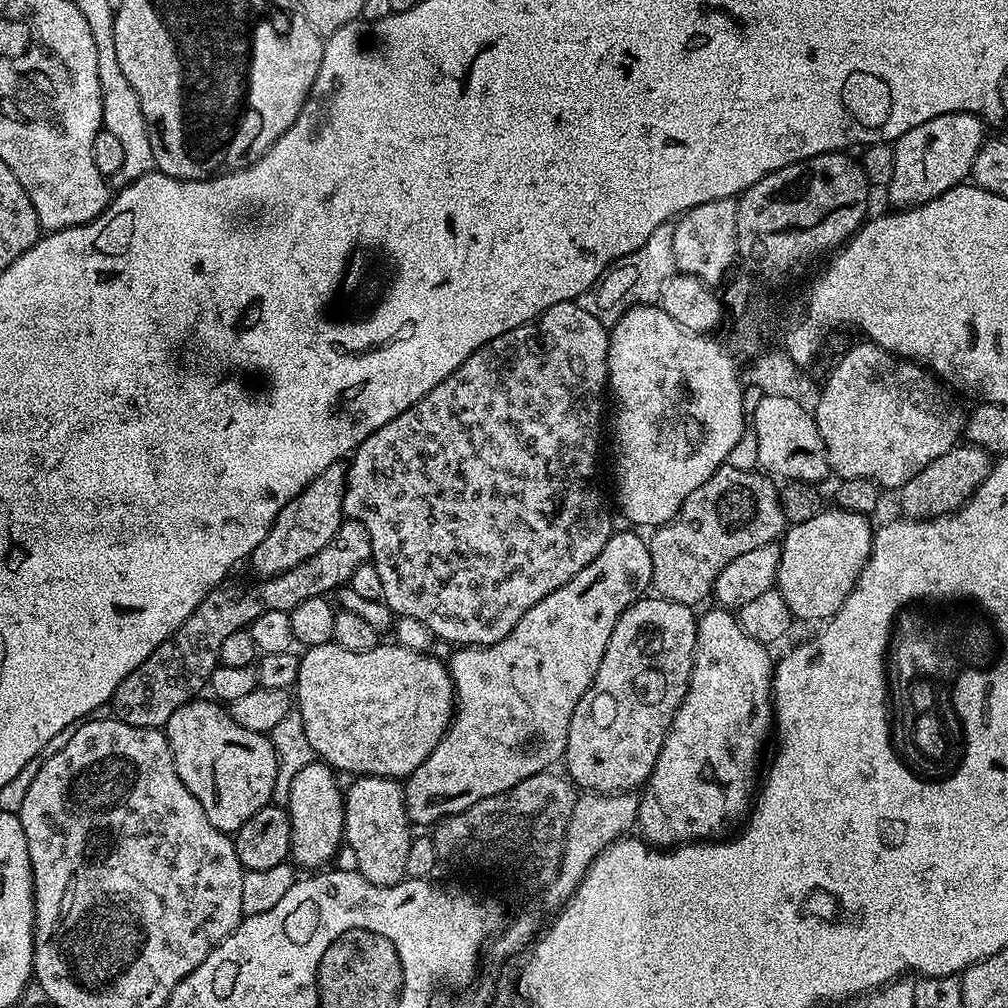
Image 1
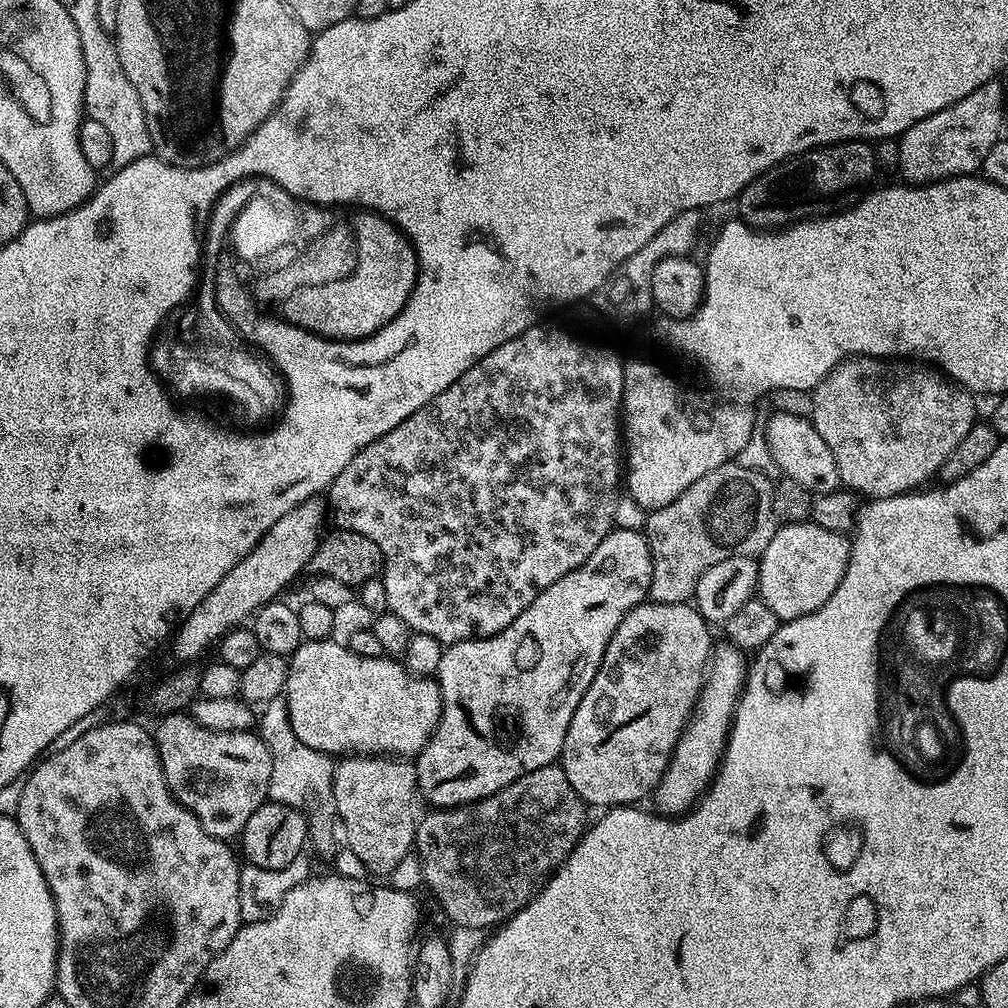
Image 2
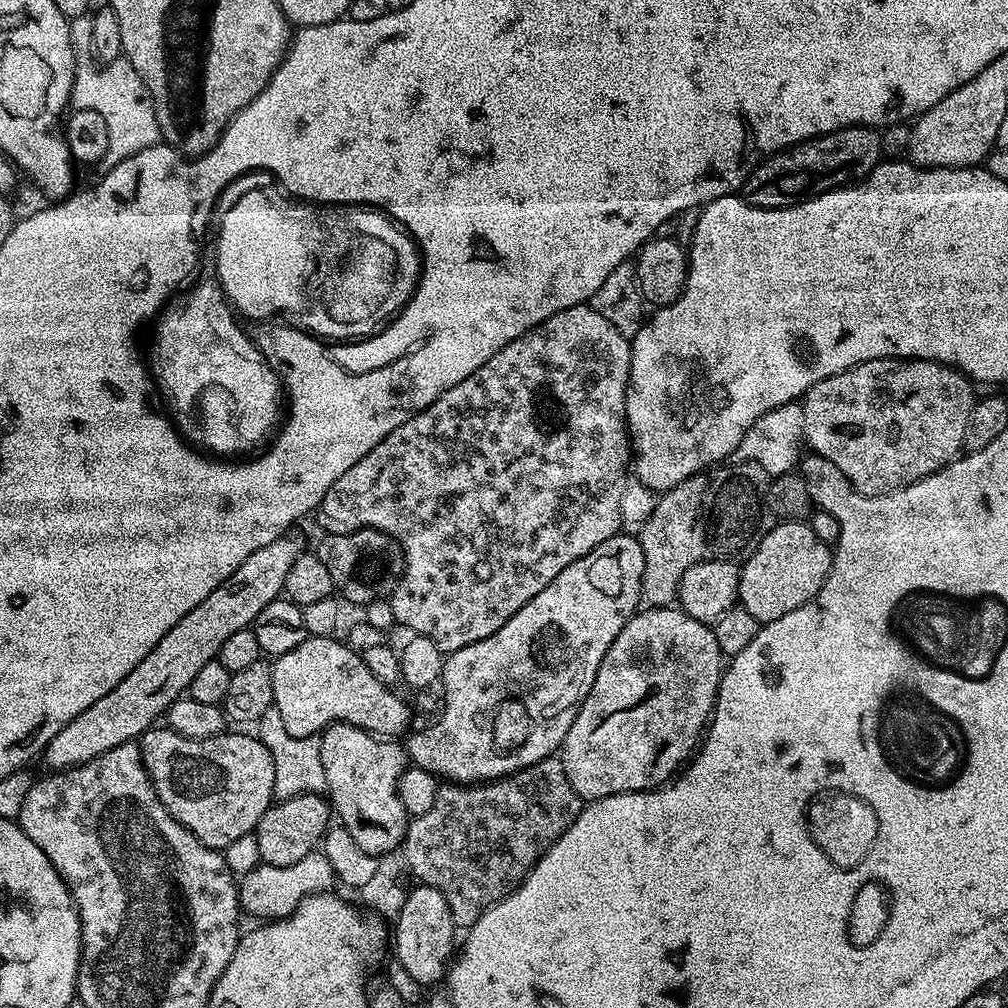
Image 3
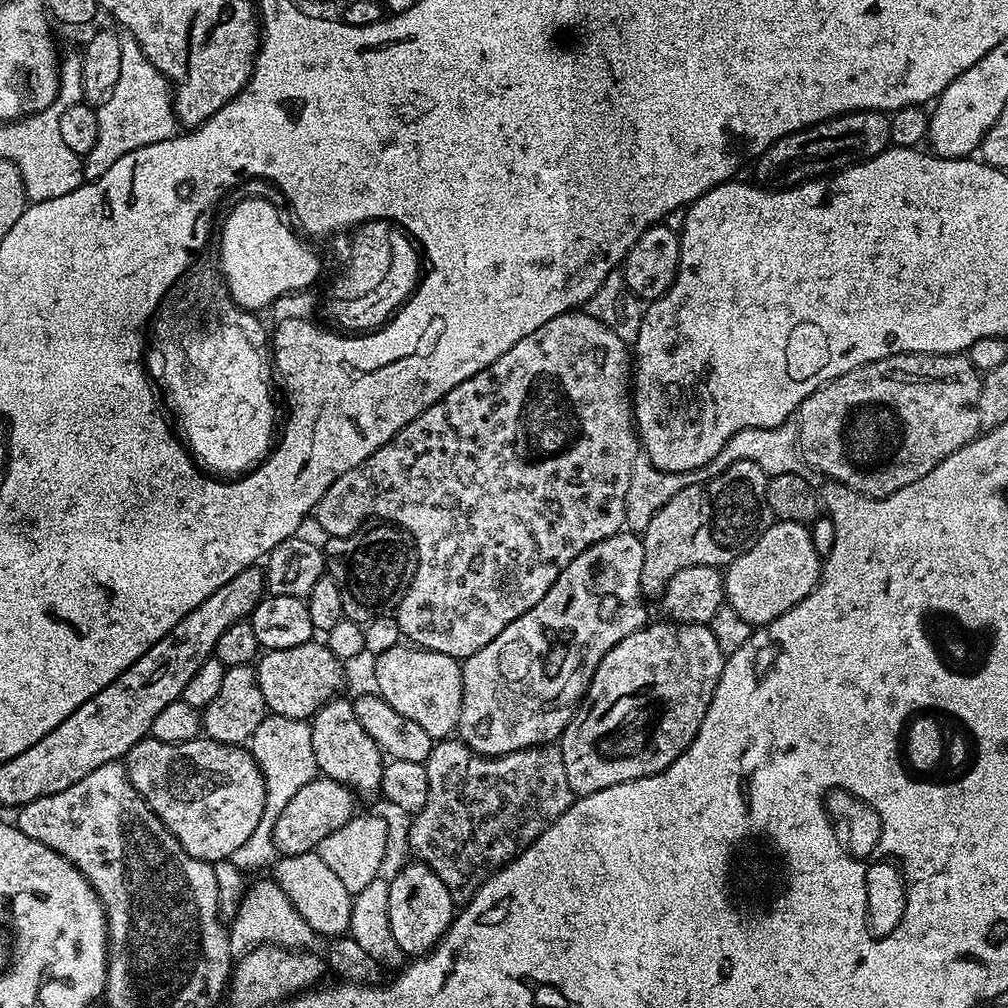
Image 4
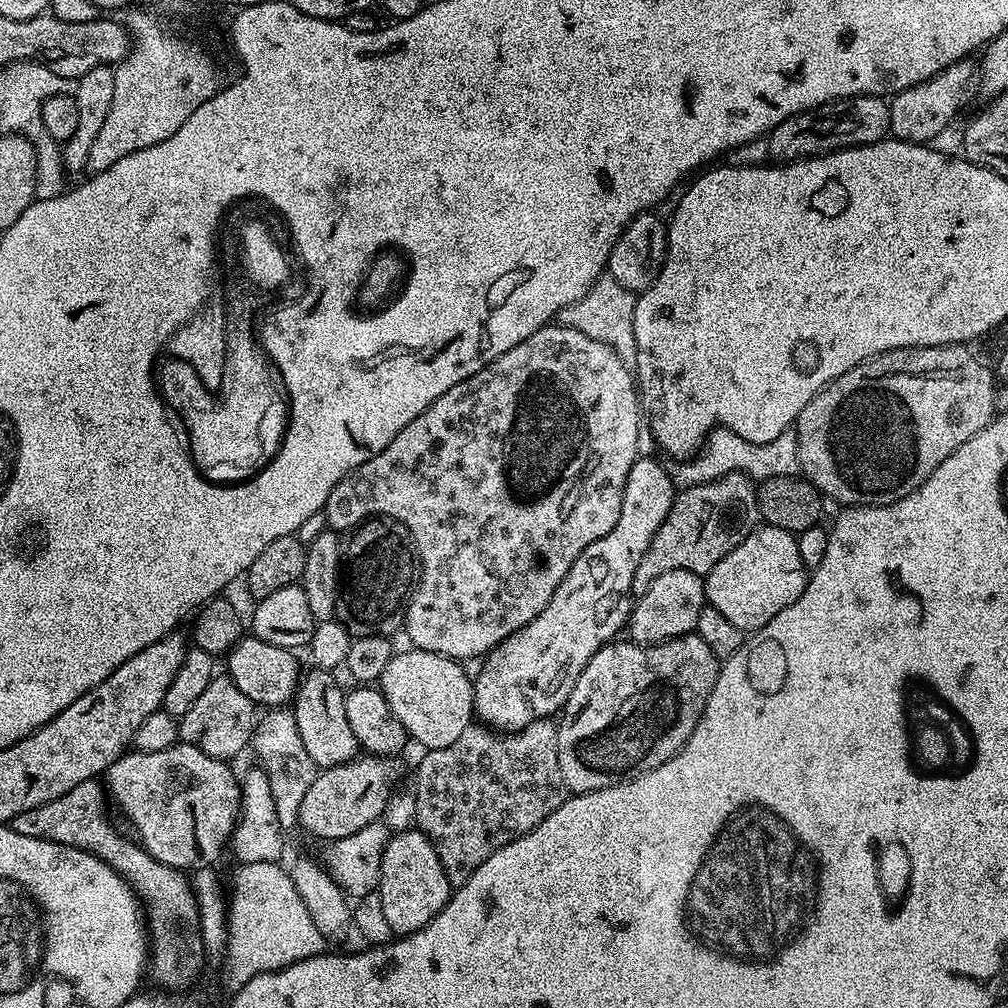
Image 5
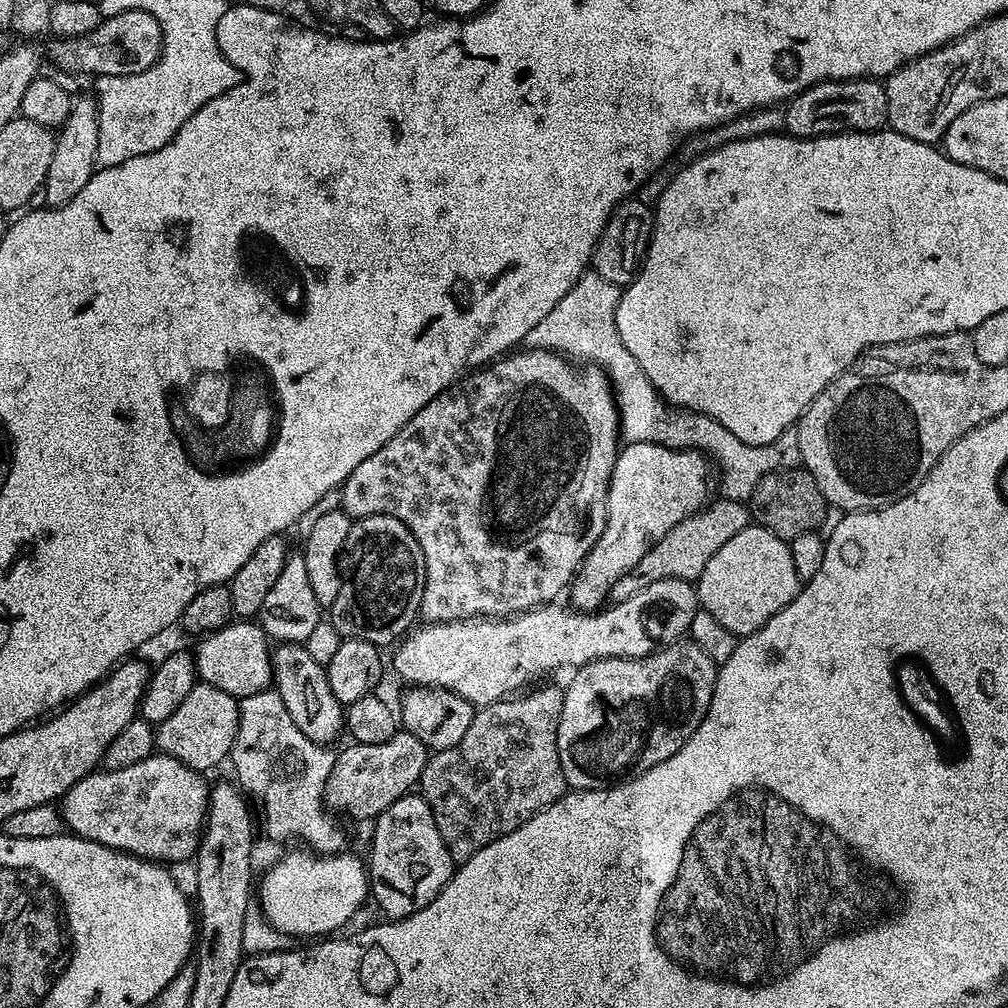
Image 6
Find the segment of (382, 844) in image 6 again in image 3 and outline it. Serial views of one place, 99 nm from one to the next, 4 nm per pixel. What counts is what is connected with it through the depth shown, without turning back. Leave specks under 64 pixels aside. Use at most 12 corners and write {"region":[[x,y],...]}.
{"region":[[417,883],[394,921],[413,983],[448,974],[458,929],[446,898]]}

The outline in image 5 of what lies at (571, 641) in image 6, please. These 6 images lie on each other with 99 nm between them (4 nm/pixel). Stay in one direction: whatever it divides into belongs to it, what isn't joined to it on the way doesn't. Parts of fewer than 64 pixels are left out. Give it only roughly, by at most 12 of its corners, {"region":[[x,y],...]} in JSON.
{"region":[[669,570],[631,605],[626,632],[660,644],[695,633],[704,576]]}

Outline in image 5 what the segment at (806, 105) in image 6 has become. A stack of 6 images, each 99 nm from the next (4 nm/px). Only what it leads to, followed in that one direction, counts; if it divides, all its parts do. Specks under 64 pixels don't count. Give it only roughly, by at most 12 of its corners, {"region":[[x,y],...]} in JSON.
{"region":[[851,96],[786,118],[766,137],[776,162],[877,144],[883,96]]}

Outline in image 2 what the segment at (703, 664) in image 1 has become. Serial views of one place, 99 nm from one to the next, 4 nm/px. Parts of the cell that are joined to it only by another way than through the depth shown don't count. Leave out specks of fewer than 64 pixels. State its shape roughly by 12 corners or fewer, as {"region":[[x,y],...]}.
{"region":[[717,643],[654,793],[683,816],[724,754],[749,661]]}

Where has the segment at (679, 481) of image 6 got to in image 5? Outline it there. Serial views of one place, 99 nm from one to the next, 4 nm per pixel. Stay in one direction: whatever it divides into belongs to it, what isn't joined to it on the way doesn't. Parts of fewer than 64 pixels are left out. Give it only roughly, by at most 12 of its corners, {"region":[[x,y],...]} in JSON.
{"region":[[637,458],[622,514],[474,676],[474,712],[555,717],[625,631],[634,570],[674,499]]}

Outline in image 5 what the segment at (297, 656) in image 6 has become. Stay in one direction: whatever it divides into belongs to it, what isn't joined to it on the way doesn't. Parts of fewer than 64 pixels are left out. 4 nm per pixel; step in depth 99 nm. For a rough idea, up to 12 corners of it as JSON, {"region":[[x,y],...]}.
{"region":[[331,671],[303,673],[294,715],[323,770],[361,747]]}

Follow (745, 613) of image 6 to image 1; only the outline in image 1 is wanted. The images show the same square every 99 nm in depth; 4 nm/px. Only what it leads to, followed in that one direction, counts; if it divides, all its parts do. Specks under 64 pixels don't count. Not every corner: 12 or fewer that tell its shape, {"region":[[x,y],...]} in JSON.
{"region":[[821,510],[782,537],[775,587],[828,621],[872,553],[873,521]]}

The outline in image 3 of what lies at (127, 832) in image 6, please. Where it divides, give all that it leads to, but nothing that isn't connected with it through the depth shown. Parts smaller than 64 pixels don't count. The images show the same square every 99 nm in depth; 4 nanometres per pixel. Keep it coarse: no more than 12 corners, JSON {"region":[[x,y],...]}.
{"region":[[255,735],[139,737],[166,810],[223,850],[274,803]]}

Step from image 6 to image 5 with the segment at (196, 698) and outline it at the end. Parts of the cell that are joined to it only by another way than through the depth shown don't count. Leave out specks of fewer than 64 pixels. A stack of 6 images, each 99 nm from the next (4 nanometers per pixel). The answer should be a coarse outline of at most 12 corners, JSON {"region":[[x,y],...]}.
{"region":[[217,674],[178,736],[228,762],[249,747],[257,705]]}

